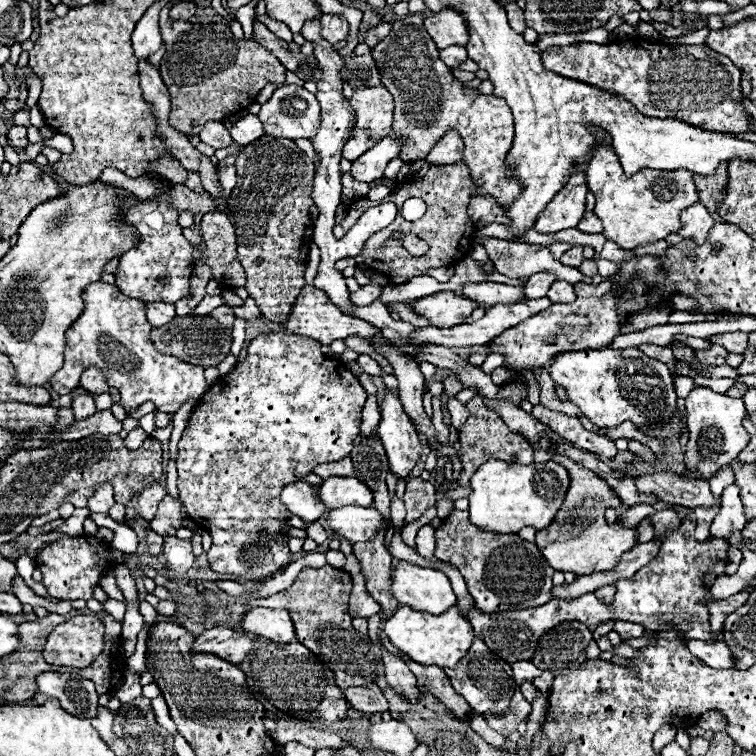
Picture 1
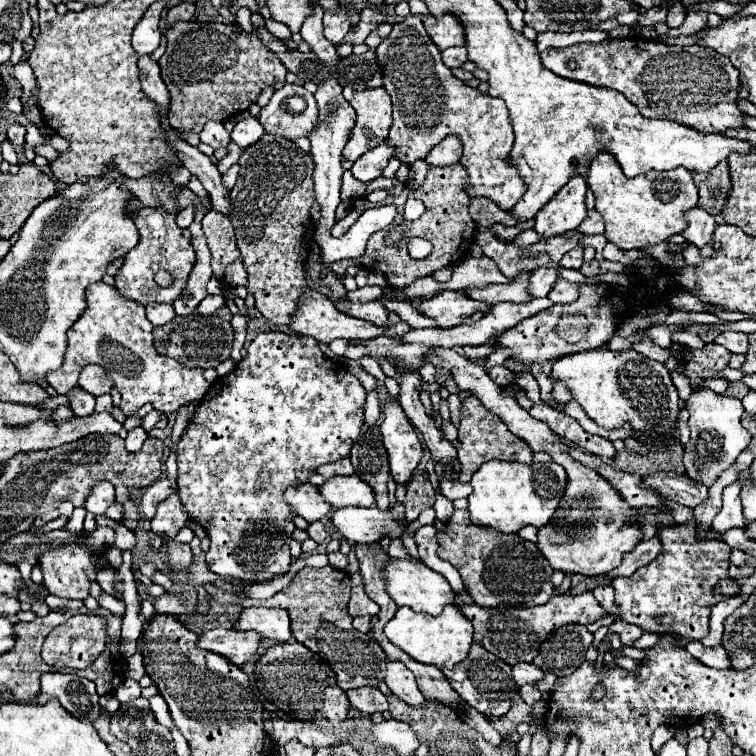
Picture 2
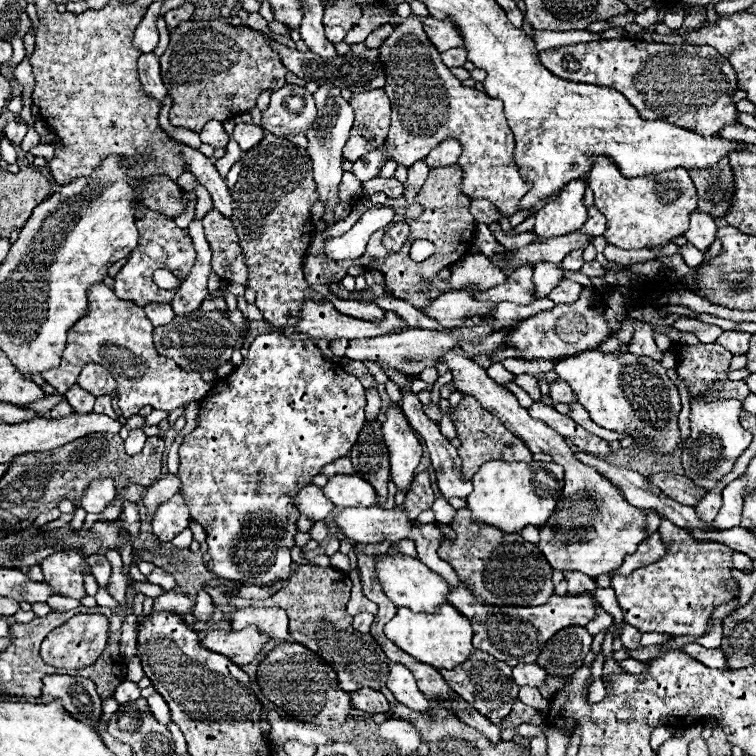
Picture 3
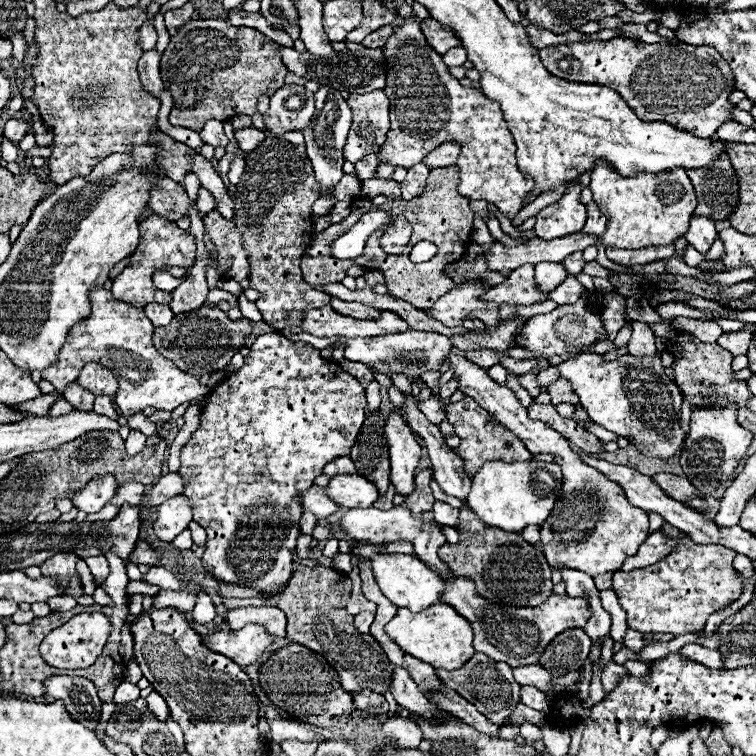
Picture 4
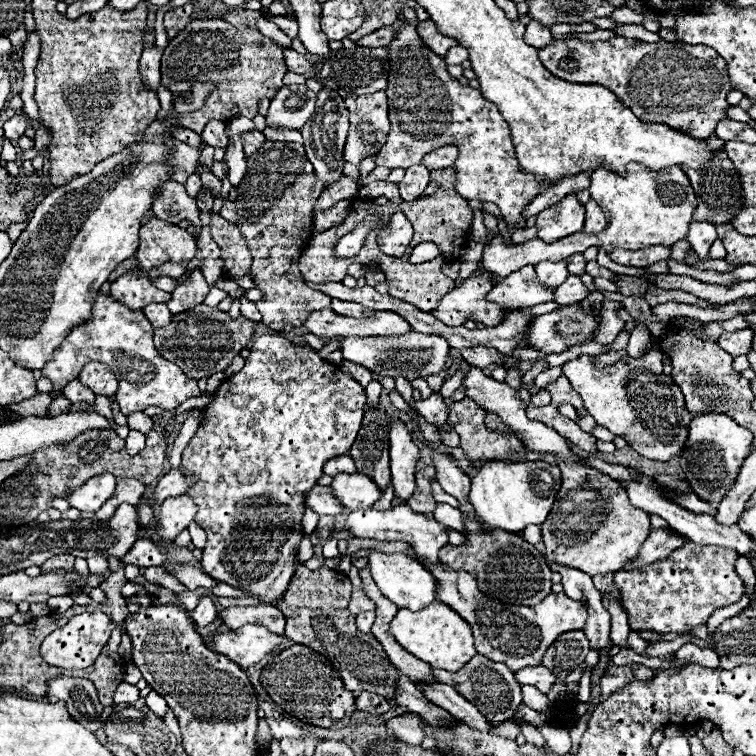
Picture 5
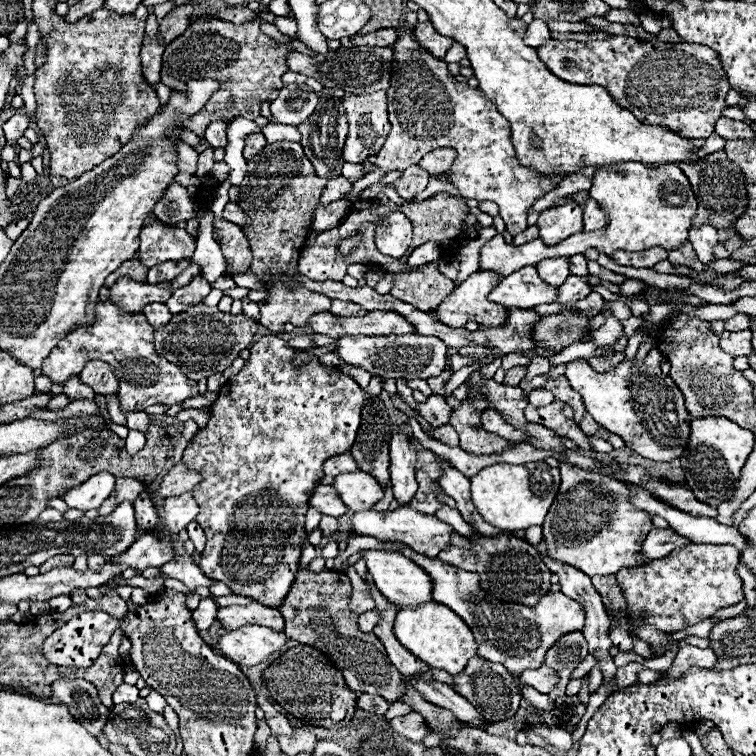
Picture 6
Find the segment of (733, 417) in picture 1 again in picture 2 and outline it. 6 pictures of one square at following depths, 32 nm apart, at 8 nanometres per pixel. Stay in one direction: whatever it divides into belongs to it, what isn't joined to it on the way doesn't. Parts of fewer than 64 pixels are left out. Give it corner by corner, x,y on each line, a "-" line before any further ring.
704,388
688,398
688,412
690,412
690,442
684,446
684,468
686,476
692,476
698,484
712,486
722,472
726,472
738,458
742,450
748,448
752,436
746,428
740,426
740,416
744,412
744,406
736,398
724,398
714,394
712,390

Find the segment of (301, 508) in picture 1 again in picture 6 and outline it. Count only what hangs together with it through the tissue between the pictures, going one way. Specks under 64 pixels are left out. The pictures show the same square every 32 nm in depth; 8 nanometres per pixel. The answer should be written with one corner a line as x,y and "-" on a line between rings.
334,486
316,488
316,492
312,494
312,500
310,500
310,506
318,508
326,516
334,516
334,518
340,518
340,516
344,516
348,512
348,506
340,500

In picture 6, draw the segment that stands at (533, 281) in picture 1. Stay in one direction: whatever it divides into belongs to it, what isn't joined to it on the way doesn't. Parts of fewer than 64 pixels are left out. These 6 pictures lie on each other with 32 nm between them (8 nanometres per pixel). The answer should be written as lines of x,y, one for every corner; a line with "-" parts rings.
560,256
560,258
548,258
548,260
542,260
538,266
538,272
540,272
540,278
548,280
548,284
564,284
564,280
568,278
570,274
570,256

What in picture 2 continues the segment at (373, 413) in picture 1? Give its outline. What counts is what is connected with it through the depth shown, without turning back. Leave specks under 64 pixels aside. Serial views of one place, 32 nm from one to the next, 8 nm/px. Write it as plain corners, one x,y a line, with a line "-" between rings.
376,390
368,392
368,398
366,398
366,410
364,410
364,430
374,426
378,422
378,416
380,416
382,408
380,408
380,400
378,400
378,394

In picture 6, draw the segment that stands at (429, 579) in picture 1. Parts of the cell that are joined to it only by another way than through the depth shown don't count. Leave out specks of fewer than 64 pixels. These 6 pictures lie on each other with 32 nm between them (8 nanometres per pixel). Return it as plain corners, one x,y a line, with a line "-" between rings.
366,550
362,558
376,588
392,604
418,606
428,602
428,586
432,584
428,584
428,576
412,560
400,552
386,550

